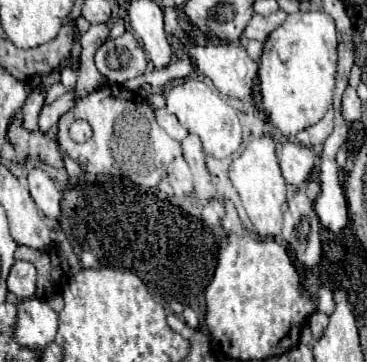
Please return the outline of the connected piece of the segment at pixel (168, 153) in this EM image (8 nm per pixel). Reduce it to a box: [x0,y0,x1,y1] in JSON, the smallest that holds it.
[56,84,182,188]

